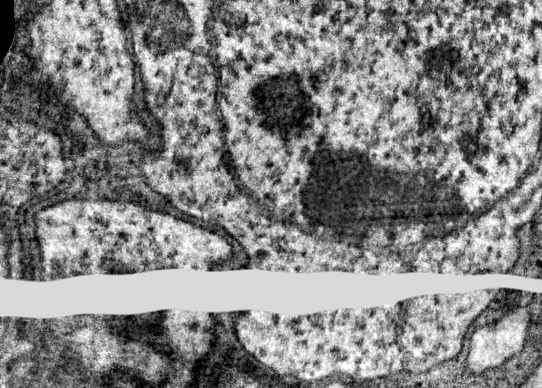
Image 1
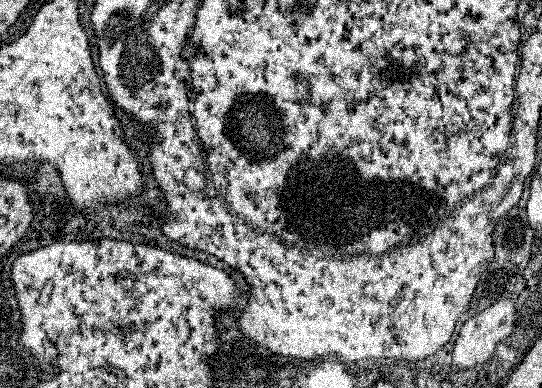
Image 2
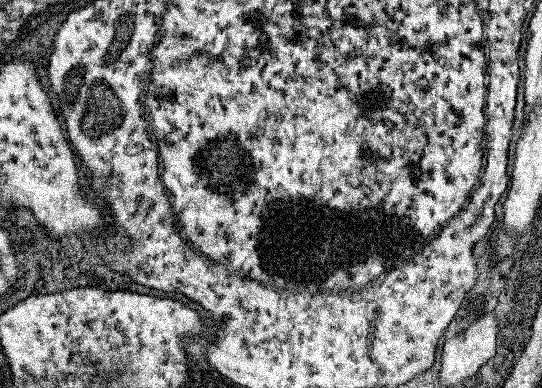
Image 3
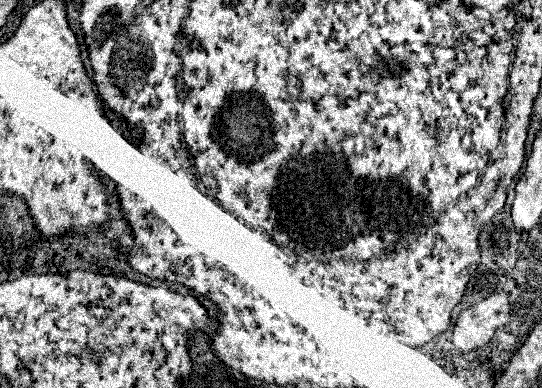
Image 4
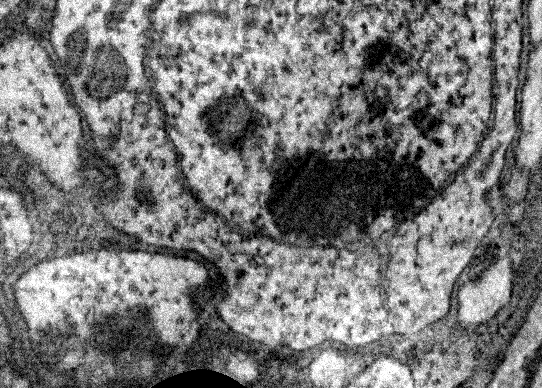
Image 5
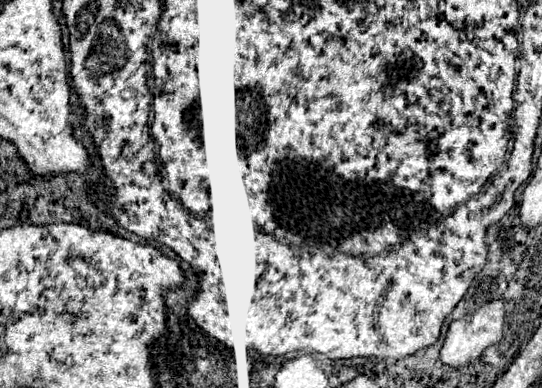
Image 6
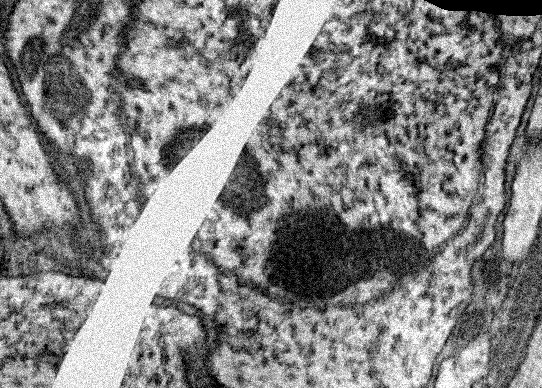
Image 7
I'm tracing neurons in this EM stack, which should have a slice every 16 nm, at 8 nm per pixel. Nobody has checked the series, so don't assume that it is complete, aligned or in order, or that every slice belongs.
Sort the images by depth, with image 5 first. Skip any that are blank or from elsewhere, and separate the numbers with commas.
5, 1, 3, 6, 7, 4, 2

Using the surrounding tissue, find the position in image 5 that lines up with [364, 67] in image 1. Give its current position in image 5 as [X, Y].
[306, 70]

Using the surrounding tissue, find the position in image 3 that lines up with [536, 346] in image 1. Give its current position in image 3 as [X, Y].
[508, 347]

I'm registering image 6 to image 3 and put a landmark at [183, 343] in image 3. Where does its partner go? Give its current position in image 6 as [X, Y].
[160, 291]

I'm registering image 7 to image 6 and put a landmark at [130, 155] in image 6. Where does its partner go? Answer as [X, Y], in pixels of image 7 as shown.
[114, 197]

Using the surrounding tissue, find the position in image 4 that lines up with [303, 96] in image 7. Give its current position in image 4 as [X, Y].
[318, 50]

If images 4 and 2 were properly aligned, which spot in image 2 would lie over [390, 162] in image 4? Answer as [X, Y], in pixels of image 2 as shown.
[399, 165]

